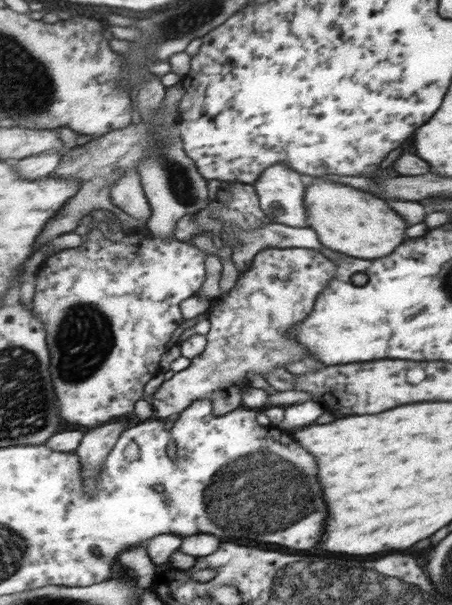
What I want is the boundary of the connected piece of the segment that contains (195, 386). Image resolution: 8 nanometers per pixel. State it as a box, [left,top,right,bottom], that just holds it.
[149,247,338,419]

